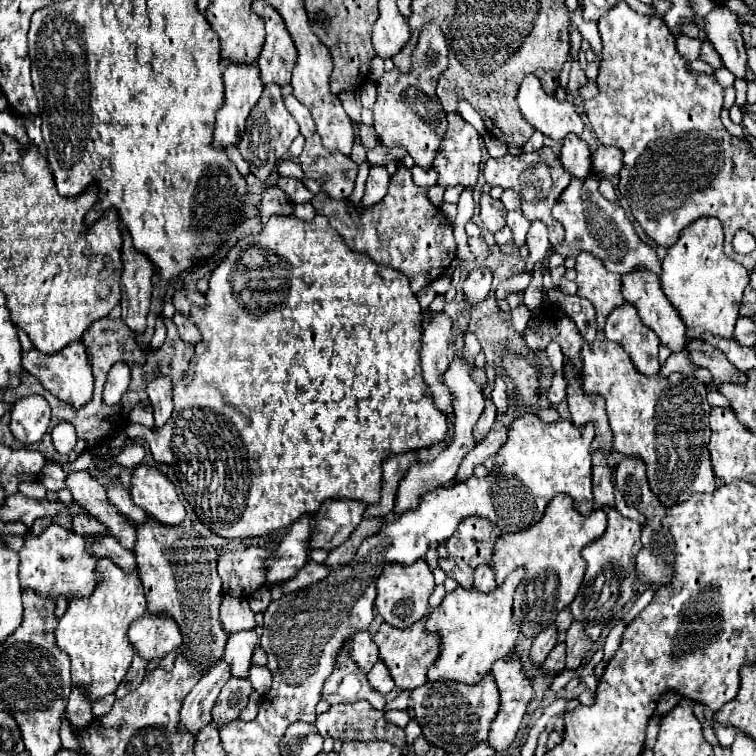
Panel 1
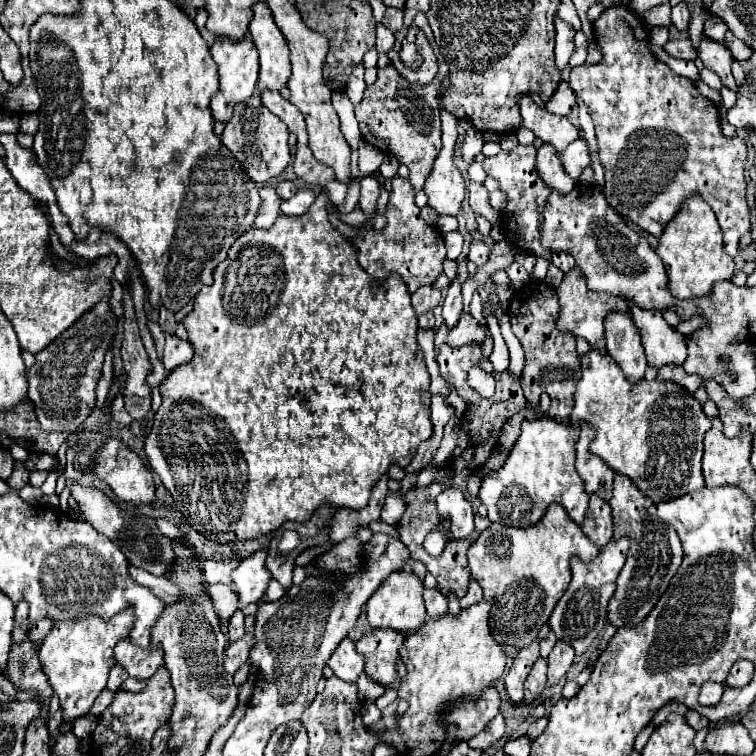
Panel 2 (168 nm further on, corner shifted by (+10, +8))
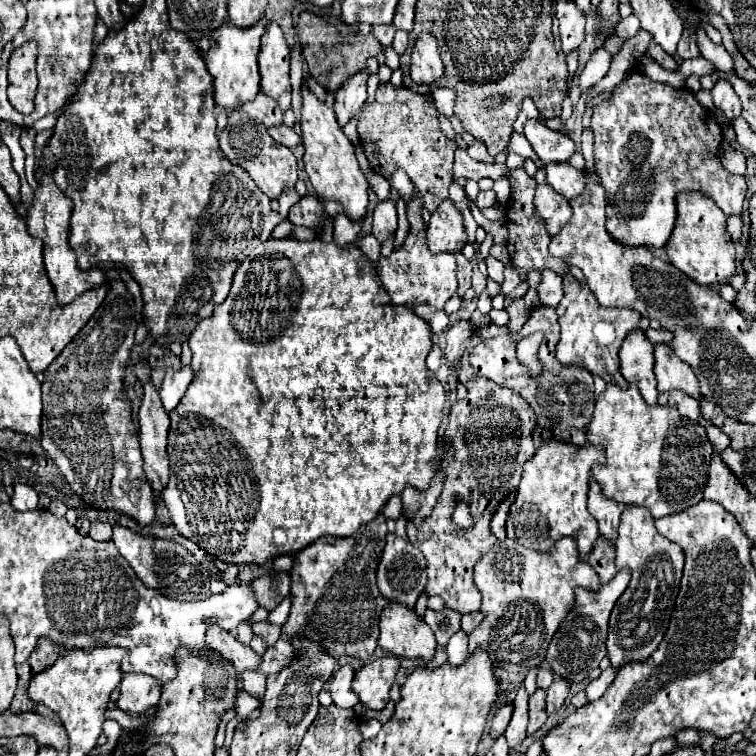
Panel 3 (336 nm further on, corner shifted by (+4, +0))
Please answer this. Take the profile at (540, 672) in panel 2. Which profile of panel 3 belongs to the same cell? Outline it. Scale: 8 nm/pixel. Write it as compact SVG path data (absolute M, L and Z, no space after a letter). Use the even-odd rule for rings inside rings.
M536 690L530 696L530 722L528 722L528 736L534 734L538 728L542 728L542 724L546 722L548 714L546 714L546 690Z

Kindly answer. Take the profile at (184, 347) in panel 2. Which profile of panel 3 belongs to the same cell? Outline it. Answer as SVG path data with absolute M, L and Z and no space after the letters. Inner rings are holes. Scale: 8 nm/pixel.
M190 366L180 368L180 370L172 370L172 368L166 370L164 382L160 386L160 398L162 398L162 404L166 410L174 410L180 404L190 382L192 382Z

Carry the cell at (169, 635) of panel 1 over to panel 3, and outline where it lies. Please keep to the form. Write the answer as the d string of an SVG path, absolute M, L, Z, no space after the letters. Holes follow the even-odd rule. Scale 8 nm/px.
M126 674L120 684L120 698L116 708L126 714L144 714L148 708L156 706L160 700L160 686L144 674Z

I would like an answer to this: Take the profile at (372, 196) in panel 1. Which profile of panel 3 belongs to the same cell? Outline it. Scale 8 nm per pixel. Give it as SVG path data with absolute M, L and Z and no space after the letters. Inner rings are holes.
M384 200L376 206L374 210L374 222L372 222L372 234L380 240L386 242L390 238L394 238L396 234L396 202L392 200Z

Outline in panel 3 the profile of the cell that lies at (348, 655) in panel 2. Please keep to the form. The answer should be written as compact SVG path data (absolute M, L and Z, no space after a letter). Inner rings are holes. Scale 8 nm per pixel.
M342 666L334 674L334 680L330 680L328 692L332 696L332 704L336 704L338 708L352 708L358 704L356 694L352 694L352 678L354 670L350 666Z

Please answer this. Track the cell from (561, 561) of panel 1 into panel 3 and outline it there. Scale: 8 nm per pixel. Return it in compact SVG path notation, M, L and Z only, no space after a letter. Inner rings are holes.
M506 538L476 564L474 582L482 594L480 612L484 620L468 636L468 648L470 652L486 652L492 666L502 666L506 672L528 672L536 668L546 658L554 632L572 610L574 590L578 586L592 592L600 588L596 572L586 562L580 562L572 538L556 542L552 554L522 548L518 542Z

